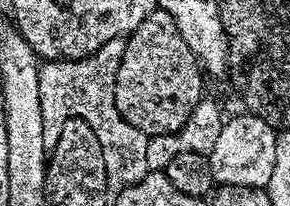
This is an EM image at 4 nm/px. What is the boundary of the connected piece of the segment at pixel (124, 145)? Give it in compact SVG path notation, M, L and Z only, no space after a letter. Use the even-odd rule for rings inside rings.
M115 38L98 52L85 58L71 60L48 60L39 67L38 100L41 101L42 133L48 148L56 145L62 132L62 124L71 118L81 118L94 128L94 136L104 145L109 167L124 173L124 182L131 184L149 174L146 164L146 144L149 135L130 124L116 107L114 88L118 76L118 64L122 64L125 39Z

